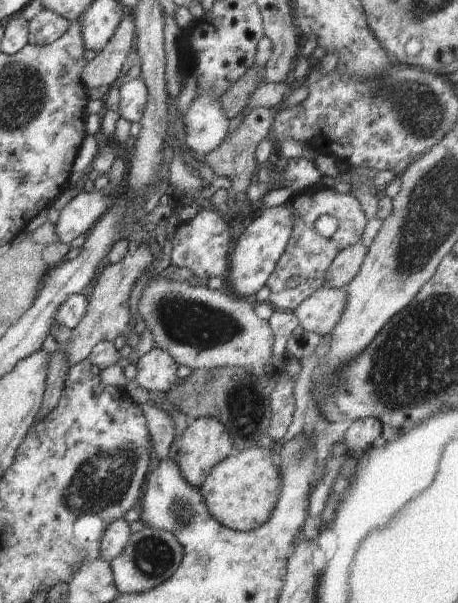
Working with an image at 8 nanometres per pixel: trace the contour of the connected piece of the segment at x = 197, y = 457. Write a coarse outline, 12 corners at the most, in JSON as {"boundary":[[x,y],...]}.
{"boundary":[[189,420],[176,464],[200,488],[213,466],[234,453],[225,424]]}

